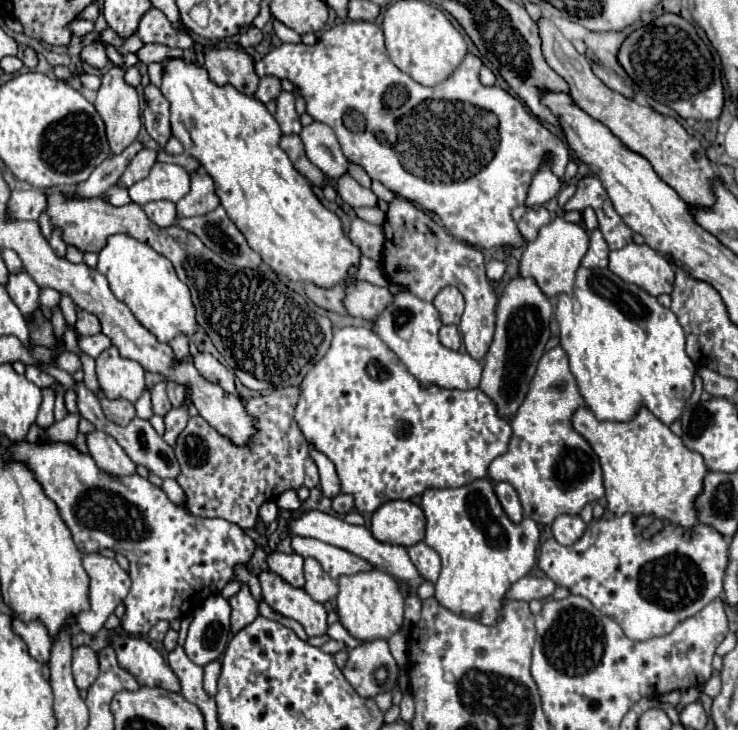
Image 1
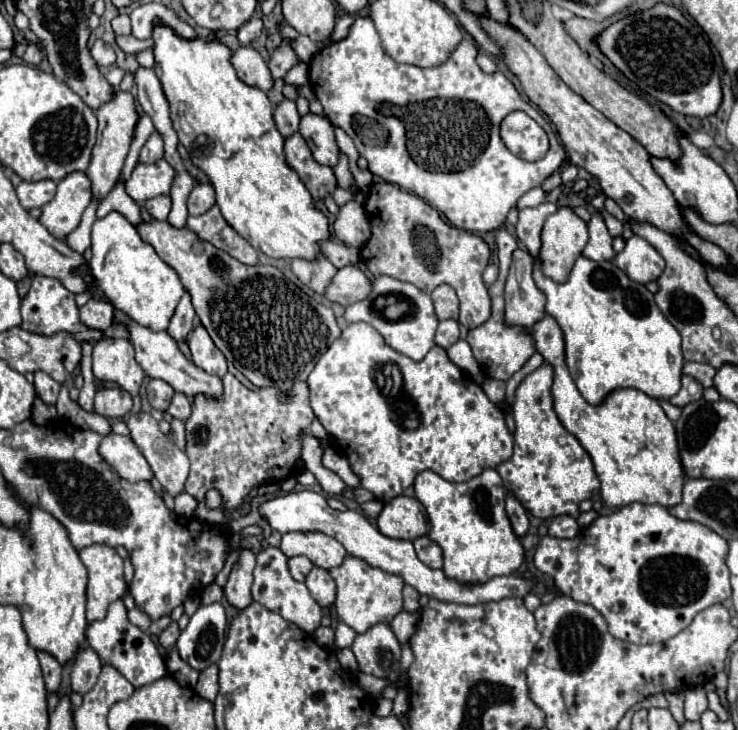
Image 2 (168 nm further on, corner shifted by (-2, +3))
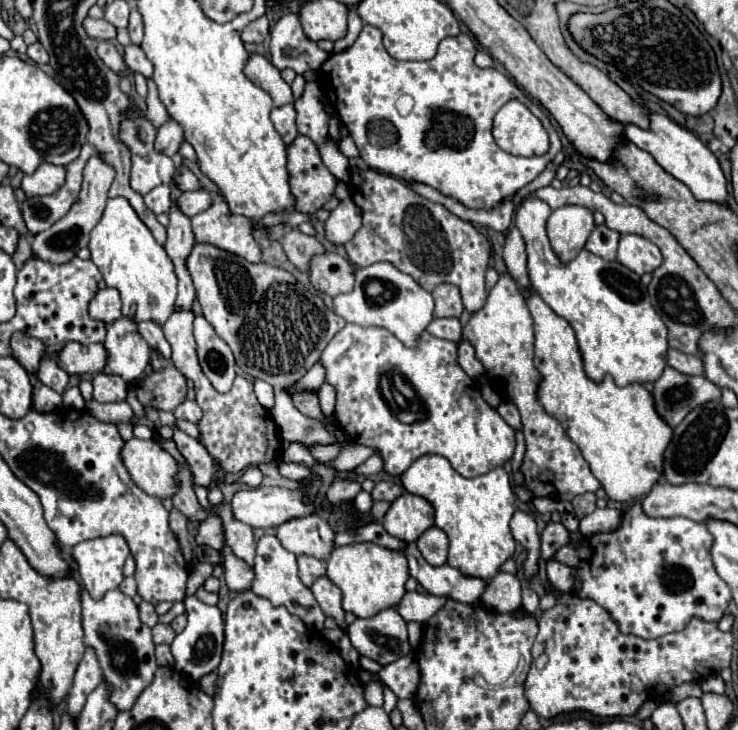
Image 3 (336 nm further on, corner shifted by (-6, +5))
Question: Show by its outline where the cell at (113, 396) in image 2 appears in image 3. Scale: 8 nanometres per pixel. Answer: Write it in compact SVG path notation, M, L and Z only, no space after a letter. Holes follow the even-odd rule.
M97 373L93 377L93 399L99 403L115 403L127 397L127 383L119 375Z

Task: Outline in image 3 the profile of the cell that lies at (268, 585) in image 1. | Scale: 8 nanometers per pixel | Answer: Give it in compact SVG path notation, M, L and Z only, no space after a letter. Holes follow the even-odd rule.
M263 535L259 541L257 541L257 555L255 555L255 581L251 585L251 591L255 595L261 595L265 599L269 599L275 607L283 605L287 607L287 611L291 615L297 615L307 627L311 629L317 629L321 631L323 629L323 621L325 621L325 615L319 607L319 603L315 601L313 593L309 587L305 587L297 575L297 561L295 561L295 555L291 551L287 551L281 541L275 537L275 535Z

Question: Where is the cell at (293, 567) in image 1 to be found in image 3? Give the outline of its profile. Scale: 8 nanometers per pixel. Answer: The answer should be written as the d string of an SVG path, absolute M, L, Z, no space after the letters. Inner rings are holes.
M299 555L297 563L299 563L299 577L301 577L303 585L307 585L307 587L311 587L319 577L325 575L325 561L323 559Z

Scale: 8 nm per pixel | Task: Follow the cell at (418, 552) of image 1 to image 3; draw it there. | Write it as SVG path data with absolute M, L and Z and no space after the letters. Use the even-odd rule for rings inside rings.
M429 527L417 541L415 541L419 553L429 565L445 565L447 563L447 549L449 549L449 539L445 531L439 527Z

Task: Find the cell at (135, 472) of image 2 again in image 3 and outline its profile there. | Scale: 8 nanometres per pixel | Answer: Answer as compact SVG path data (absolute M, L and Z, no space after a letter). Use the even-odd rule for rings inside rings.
M129 439L123 447L123 463L135 481L145 493L165 499L173 497L179 489L177 483L177 461L161 449L155 441L143 441L143 439Z

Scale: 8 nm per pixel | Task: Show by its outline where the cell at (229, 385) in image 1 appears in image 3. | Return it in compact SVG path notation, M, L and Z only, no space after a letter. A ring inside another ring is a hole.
M203 315L195 317L193 335L203 373L219 393L227 393L235 379L235 359L229 345L215 333Z

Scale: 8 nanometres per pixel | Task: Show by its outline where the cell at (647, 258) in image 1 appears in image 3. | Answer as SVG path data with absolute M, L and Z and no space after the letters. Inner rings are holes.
M623 235L619 239L619 251L617 251L617 261L623 267L629 267L637 275L643 273L653 273L663 257L661 251L645 237L639 235Z

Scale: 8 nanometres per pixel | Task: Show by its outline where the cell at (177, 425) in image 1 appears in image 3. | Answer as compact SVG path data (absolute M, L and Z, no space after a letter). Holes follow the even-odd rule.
M175 429L173 439L175 439L181 455L187 459L187 463L193 471L195 483L203 485L203 487L209 487L211 481L213 481L213 457L209 455L209 451L197 439L189 437L181 429Z

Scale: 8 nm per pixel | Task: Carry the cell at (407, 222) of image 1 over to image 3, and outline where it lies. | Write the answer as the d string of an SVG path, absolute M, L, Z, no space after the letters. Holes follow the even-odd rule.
M351 167L349 193L363 217L361 229L345 243L349 261L355 267L389 261L411 275L425 291L433 291L443 281L457 285L469 313L485 305L485 269L491 257L491 243L469 221L459 219L443 205L427 201L409 185L375 169Z

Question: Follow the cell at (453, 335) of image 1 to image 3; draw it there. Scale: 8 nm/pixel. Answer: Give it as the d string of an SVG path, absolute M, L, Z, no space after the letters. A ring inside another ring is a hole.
M433 319L427 331L439 339L449 339L459 343L461 341L461 323L459 319Z

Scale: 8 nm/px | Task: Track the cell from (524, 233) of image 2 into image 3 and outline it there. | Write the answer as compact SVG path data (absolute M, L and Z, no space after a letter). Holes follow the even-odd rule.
M535 197L523 199L515 209L515 227L527 245L527 271L531 287L541 299L573 327L585 373L593 381L611 375L617 385L655 381L667 367L663 355L667 351L667 327L649 303L647 285L643 291L641 277L617 261L605 261L589 251L581 251L573 261L563 263L551 249L545 223L551 207Z

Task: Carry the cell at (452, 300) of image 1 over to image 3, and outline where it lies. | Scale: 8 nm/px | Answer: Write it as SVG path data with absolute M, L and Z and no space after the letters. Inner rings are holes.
M441 283L435 287L435 291L431 293L435 299L435 317L461 317L463 313L463 301L461 301L461 293L455 285L451 283Z

